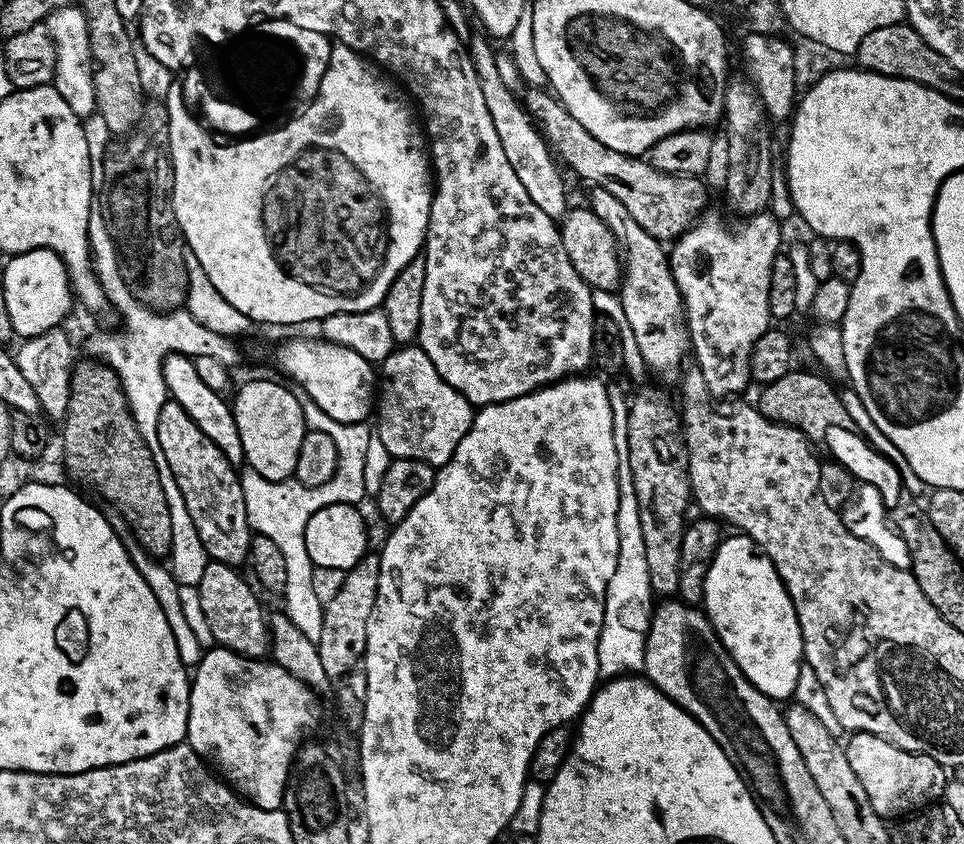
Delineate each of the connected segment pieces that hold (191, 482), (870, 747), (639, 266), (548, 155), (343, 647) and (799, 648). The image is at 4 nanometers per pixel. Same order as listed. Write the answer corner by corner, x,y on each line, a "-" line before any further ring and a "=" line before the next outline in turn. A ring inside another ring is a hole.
174,398
167,399
162,406
158,416
157,430
158,443
162,446
162,453
166,456
166,462
169,463
173,482
181,491
190,519
194,522
194,527
198,532
198,538
202,540
202,545
205,546
205,557
209,561
217,560
233,566
240,566
240,563
245,563
248,560
248,547
252,544
254,533
248,526
246,502
242,494
237,469
224,457
219,446
199,429
199,426
190,418
187,410
=
854,732
847,738
846,751
850,767
858,777
858,782
862,782
862,790
866,790
870,806
874,806
881,818
911,814
943,797
946,768
934,758
921,752
902,750
886,738
870,732
=
599,186
593,187
591,191
592,212
598,214
598,218
602,218
604,225
610,229
613,236
622,245
622,279
618,295
620,295
620,308
624,311
625,321
623,320
623,323
626,328
626,323
628,323
627,331
630,336
630,331
632,331
632,336
636,339
636,348
640,351
645,366
650,371
657,372
664,380
676,380
680,376
680,367
683,366
684,359
689,359
690,356
690,337
687,323
682,322
682,301
678,286
672,277
669,253
661,241
646,234
646,230
642,230
642,226
638,226
638,222
634,222
634,218
630,218
630,210
626,210
626,206
622,202
618,202
618,198
614,198
614,194
602,190
=
473,35
470,40
470,55
472,63
476,66
482,94
486,98
486,110
490,110
490,118
494,118
494,130
498,130
498,142
502,142
502,150
510,166
514,166
514,174
518,174
518,182
526,186
526,194
530,194
534,206
541,208
547,216
555,217
556,212
563,213
565,208
564,180
556,169
557,161
554,159
554,154
524,106
517,97
516,100
512,97
515,96
513,89
507,88
502,82
502,76
498,74
496,65
497,53
492,52
491,46
487,44
489,41
483,35
475,36
=
369,554
357,562
353,568
343,573
340,585
332,597
327,597
322,618
322,638
318,638
316,649
318,658
322,658
322,667
330,678
347,677
356,663
363,661
366,650
366,630
370,626
372,612
376,608
378,594
378,574
380,557
=
725,535
721,539
716,548
716,555
708,563
702,589
702,601
704,600
702,611
712,623
712,628
717,638
723,642
724,649
732,655
732,661
740,667
745,678
762,694
766,694
774,701
784,702
795,697
800,665
805,663
802,630
798,626
790,594
778,570
772,565
772,559
764,555
749,536
732,535
736,536

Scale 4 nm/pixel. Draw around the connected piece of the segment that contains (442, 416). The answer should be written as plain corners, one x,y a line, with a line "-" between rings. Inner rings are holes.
419,346
397,347
385,360
379,361
374,434
382,438
389,457
443,466
452,460
458,442
472,429
473,415
473,404
445,382

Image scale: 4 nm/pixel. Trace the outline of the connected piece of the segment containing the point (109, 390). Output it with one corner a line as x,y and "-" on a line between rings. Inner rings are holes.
82,360
72,370
70,402
62,421
64,464
74,479
89,484
102,499
109,500
108,504
126,520
126,526
143,551
155,558
167,557
171,550
170,506
167,505
158,466
148,449
145,433
129,412
127,398
115,370
99,360

